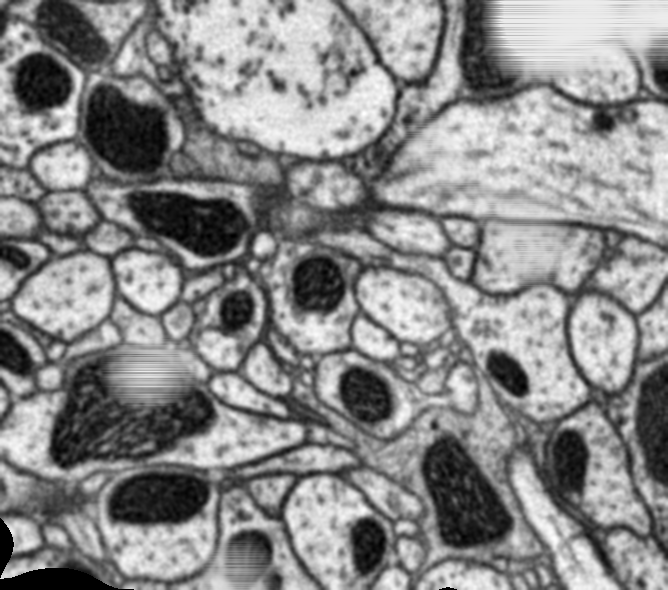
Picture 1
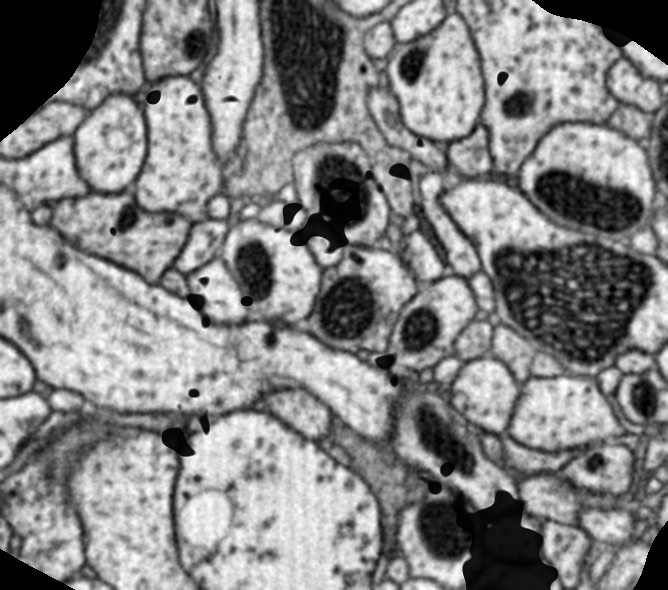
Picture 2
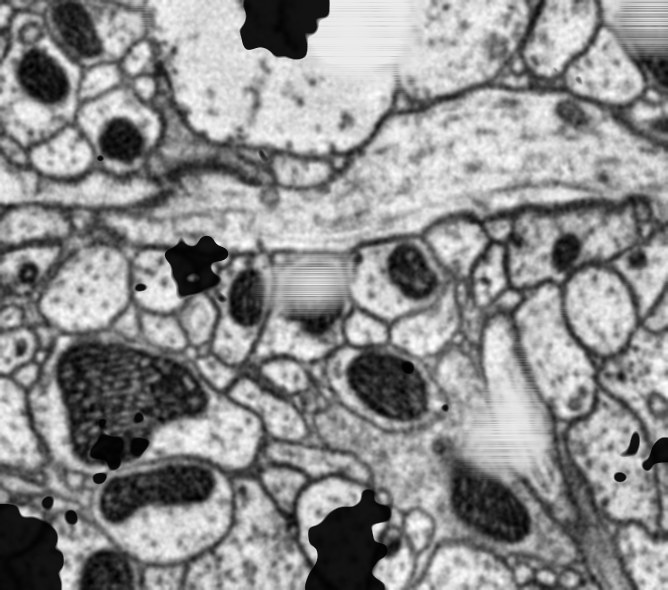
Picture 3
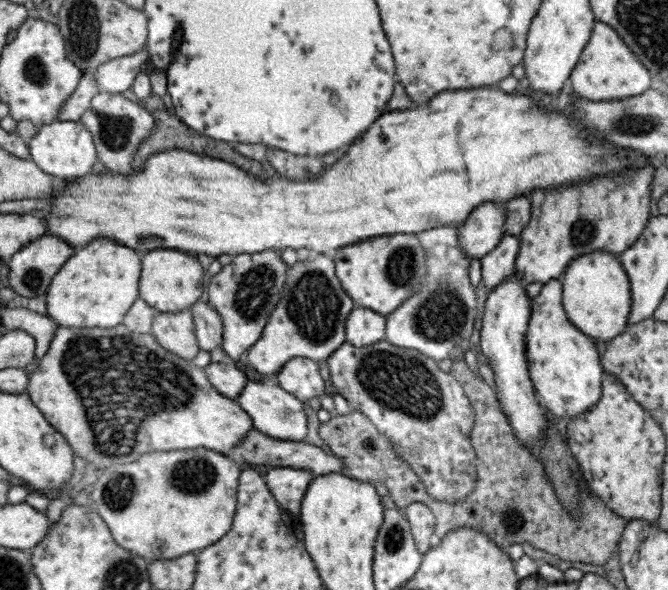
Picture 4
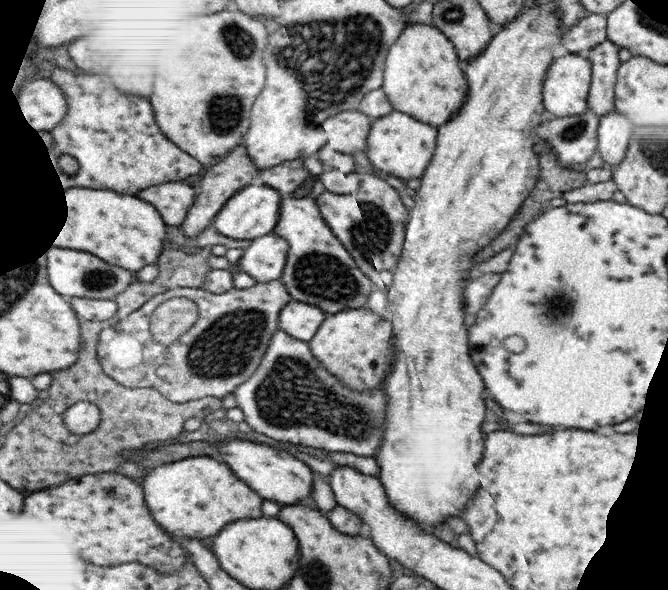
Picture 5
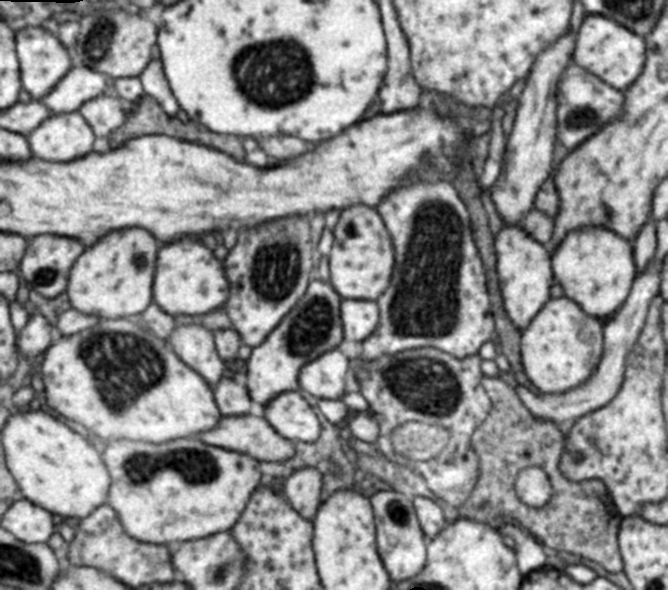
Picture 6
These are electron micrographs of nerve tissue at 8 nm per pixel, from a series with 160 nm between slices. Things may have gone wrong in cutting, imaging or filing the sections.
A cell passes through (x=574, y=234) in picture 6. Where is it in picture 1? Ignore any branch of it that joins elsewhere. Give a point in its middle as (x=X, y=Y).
(x=605, y=336)

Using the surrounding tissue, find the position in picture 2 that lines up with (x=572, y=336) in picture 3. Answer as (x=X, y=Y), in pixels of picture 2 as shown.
(x=143, y=148)

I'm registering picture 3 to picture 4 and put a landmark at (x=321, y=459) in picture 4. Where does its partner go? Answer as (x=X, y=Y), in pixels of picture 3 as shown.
(x=321, y=459)

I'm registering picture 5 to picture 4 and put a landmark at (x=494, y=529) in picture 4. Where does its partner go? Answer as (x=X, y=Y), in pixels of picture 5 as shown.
(x=62, y=370)

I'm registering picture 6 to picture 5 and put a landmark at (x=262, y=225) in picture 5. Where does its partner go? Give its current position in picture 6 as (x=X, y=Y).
(x=287, y=394)

